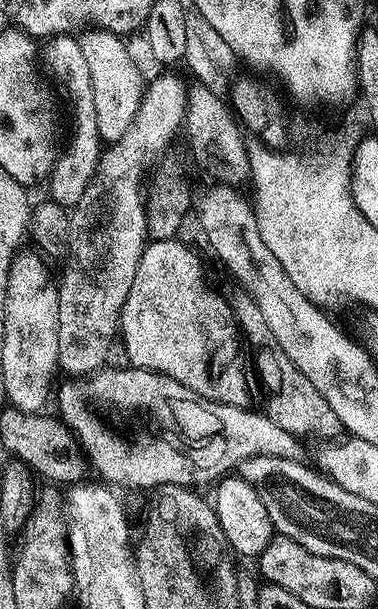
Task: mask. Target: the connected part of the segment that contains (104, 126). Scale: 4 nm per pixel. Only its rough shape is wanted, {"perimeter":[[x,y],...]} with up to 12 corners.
{"perimeter":[[80,38],[102,142],[121,140],[147,92],[122,38]]}

